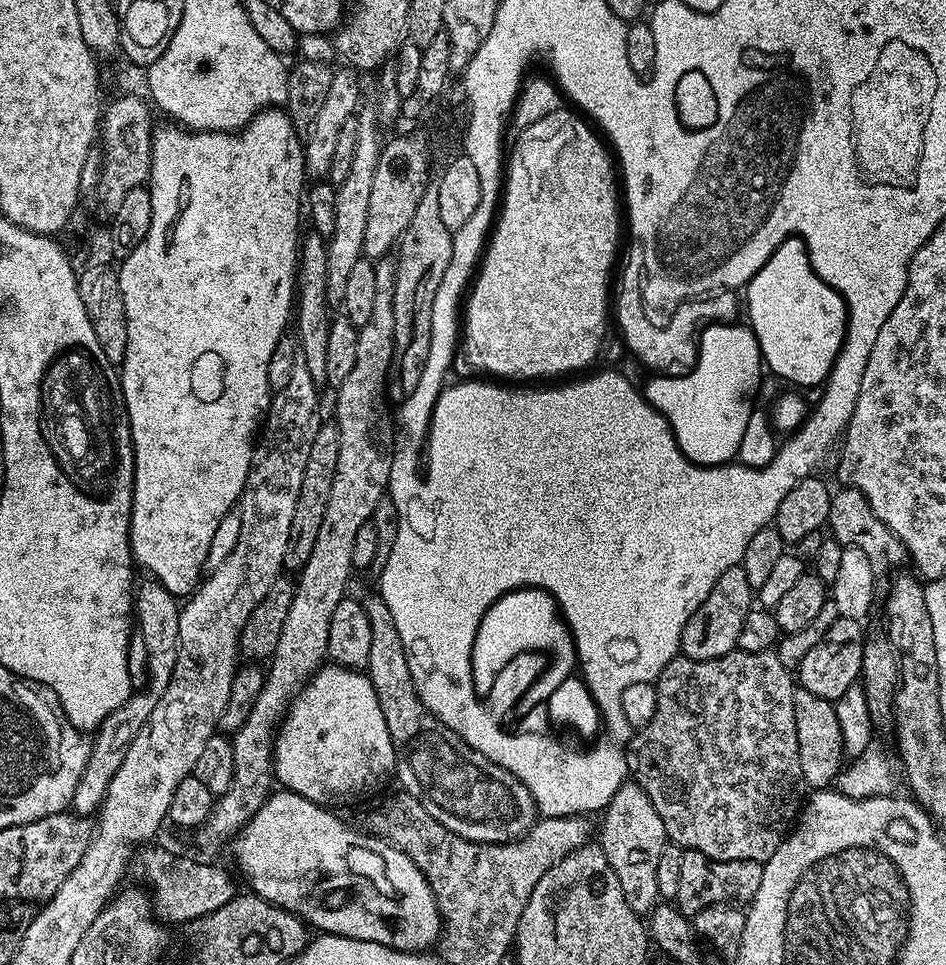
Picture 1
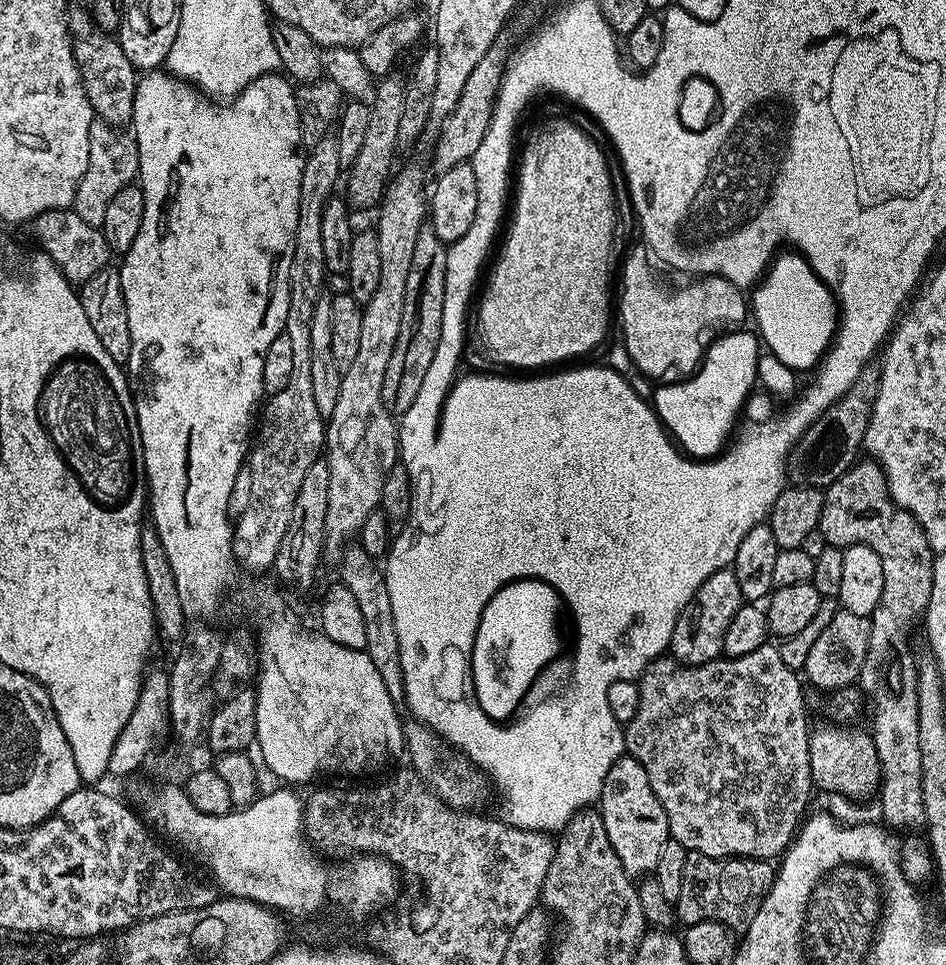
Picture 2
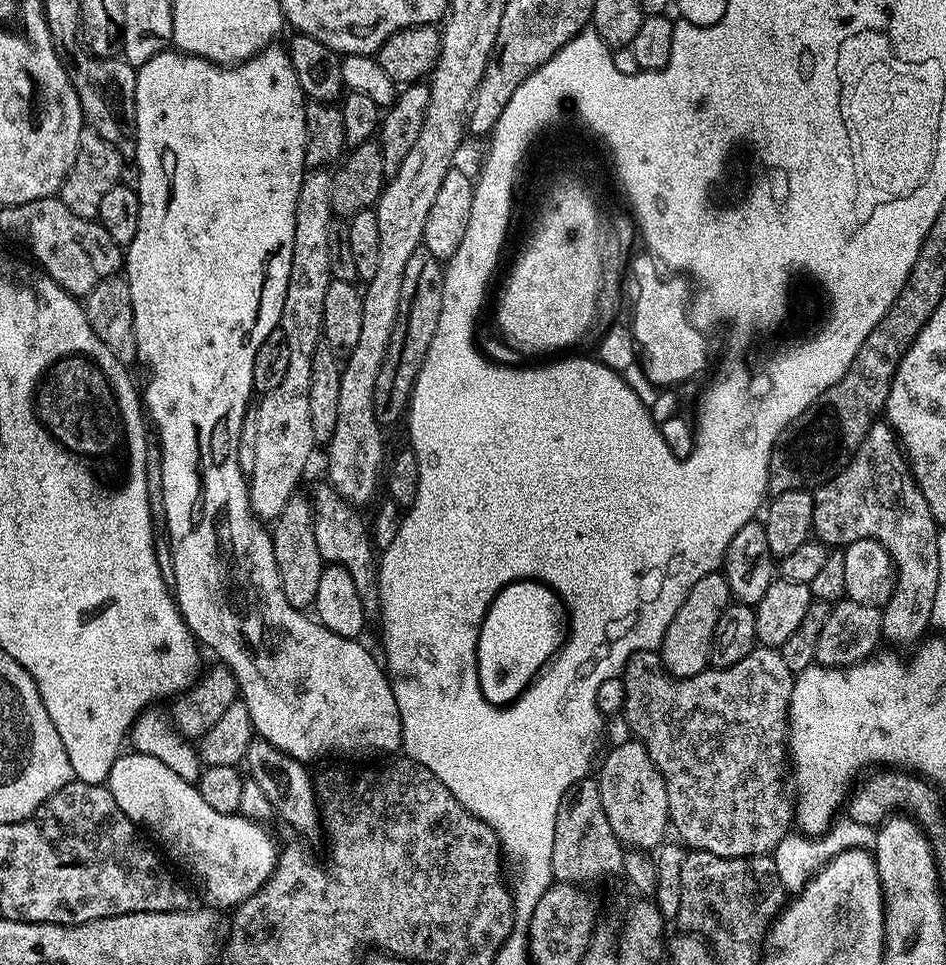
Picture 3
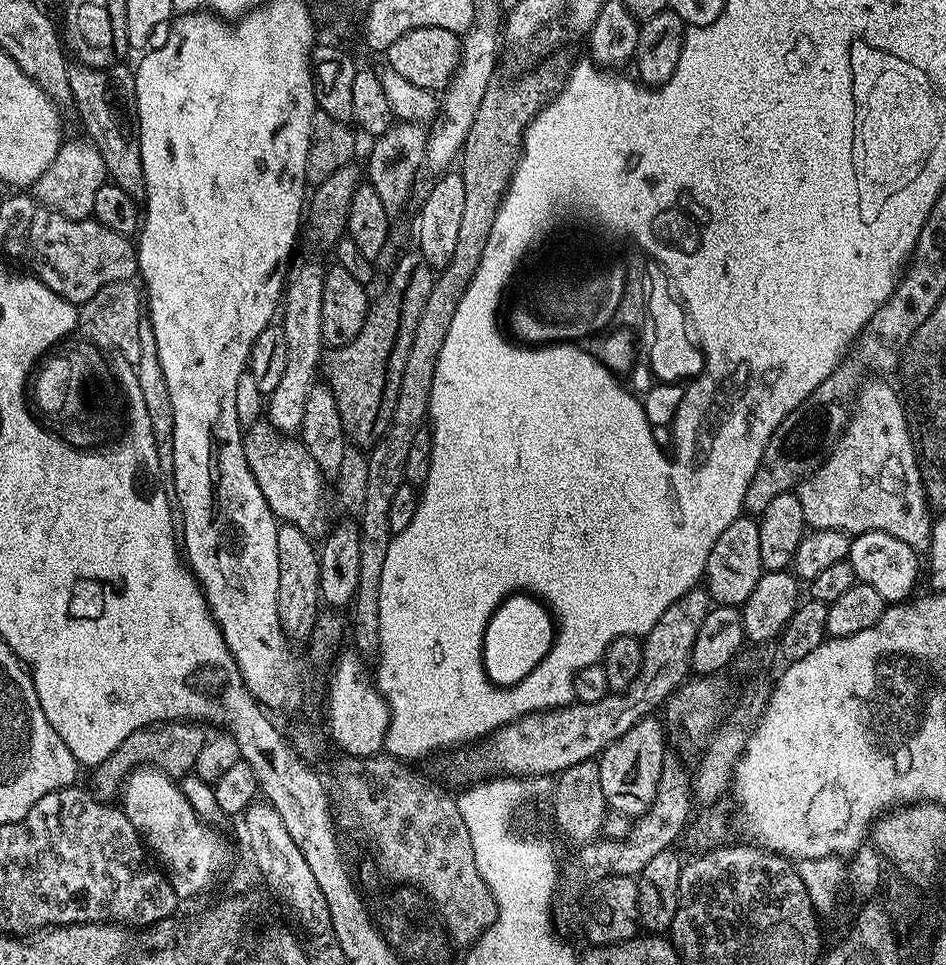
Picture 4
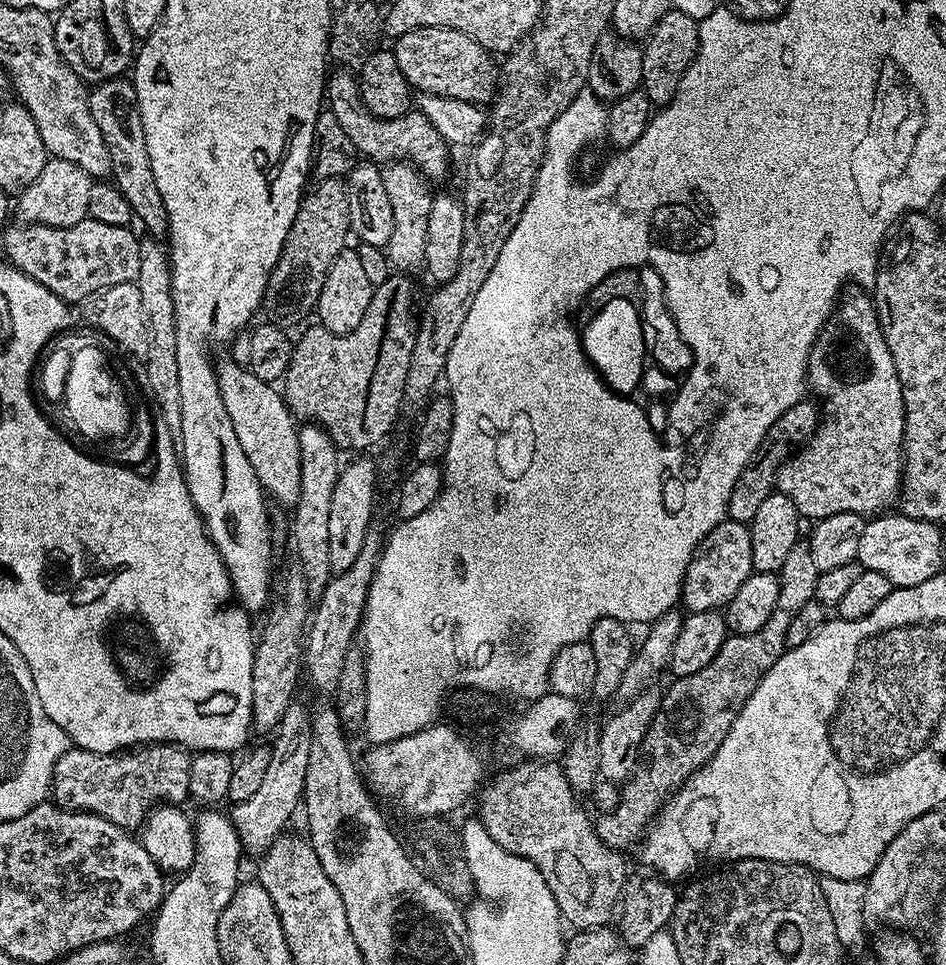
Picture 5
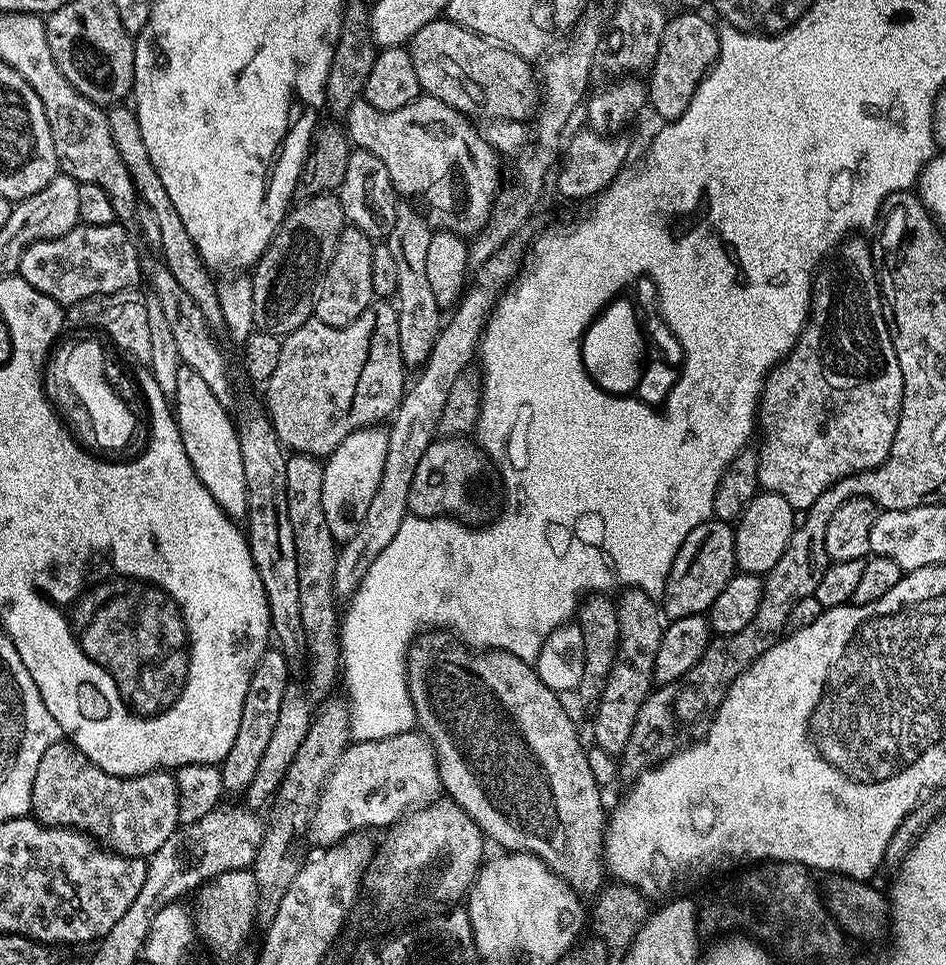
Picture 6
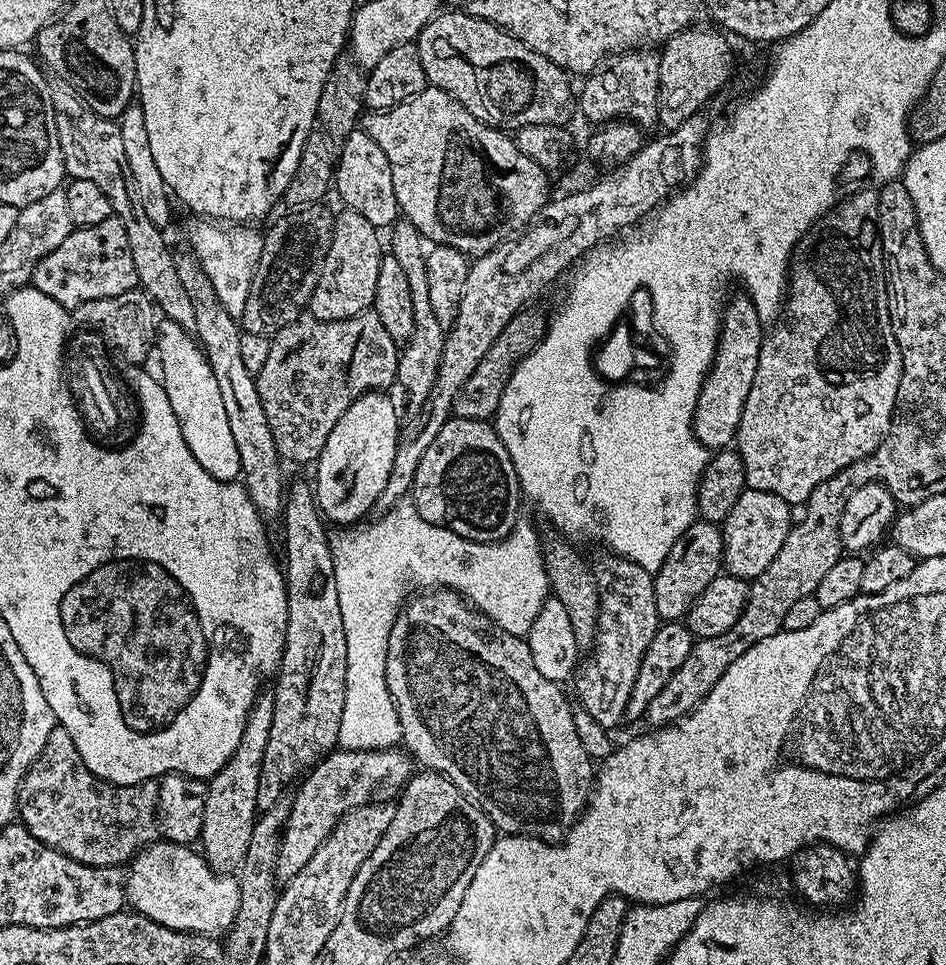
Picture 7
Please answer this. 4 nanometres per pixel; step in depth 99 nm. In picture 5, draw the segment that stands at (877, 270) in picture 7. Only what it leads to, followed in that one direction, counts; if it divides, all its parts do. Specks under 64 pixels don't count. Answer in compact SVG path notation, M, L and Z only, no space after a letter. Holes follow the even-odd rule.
M852 290L856 292L845 291L839 297L838 307L829 315L827 322L824 324L823 330L818 334L818 338L814 342L814 346L810 352L808 359L808 378L807 387L812 388L818 395L824 396L824 408L822 404L822 419L817 427L816 433L812 435L812 439L807 441L799 450L793 451L783 464L779 465L776 470L775 491L781 492L786 498L790 498L790 502L794 502L794 506L800 512L801 517L805 521L815 522L824 520L828 516L834 514L842 514L843 512L856 512L865 518L875 517L877 514L883 513L885 510L897 503L900 494L900 482L904 470L904 399L902 398L902 386L900 379L896 373L894 366L894 358L890 354L890 346L884 340L884 330L882 321L878 315L877 305L874 303L873 297L867 296L867 291Z

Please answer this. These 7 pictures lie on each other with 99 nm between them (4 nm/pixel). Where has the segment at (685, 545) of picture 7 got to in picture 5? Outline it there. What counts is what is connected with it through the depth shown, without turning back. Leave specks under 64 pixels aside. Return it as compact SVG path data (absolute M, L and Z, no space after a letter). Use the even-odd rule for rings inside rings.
M727 518L694 550L690 558L690 566L684 575L684 588L680 591L680 598L683 607L688 612L715 612L723 609L738 594L742 582L752 575L752 551L750 550L750 534L752 533L749 525L729 520Z

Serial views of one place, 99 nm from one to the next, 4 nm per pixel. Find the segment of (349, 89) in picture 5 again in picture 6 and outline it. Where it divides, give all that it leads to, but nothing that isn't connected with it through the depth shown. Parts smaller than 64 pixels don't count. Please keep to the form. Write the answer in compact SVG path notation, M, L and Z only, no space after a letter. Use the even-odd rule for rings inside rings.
M422 94L402 110L383 112L362 98L355 100L346 117L348 139L356 148L367 148L390 170L390 178L401 197L417 196L428 207L426 217L433 229L456 232L471 238L483 229L492 217L492 205L497 203L500 188L500 161L502 156L480 136L480 129L472 125L467 115L438 98Z

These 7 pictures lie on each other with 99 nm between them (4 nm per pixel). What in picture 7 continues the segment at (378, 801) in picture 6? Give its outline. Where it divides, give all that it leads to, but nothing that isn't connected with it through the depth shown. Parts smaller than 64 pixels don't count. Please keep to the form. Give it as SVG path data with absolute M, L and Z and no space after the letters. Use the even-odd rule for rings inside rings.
M399 747L386 748L383 752L346 752L333 750L299 781L300 793L291 797L292 809L284 831L280 833L276 879L280 882L292 880L314 858L314 850L326 842L334 826L351 808L369 803L379 790L380 784L389 780L403 786L414 772L414 764L407 751Z

